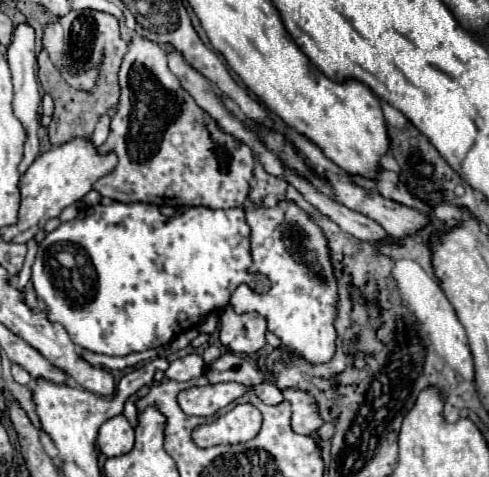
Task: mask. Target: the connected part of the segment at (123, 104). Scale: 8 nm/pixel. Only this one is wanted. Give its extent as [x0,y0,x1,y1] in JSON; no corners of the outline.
[93,35,253,209]

